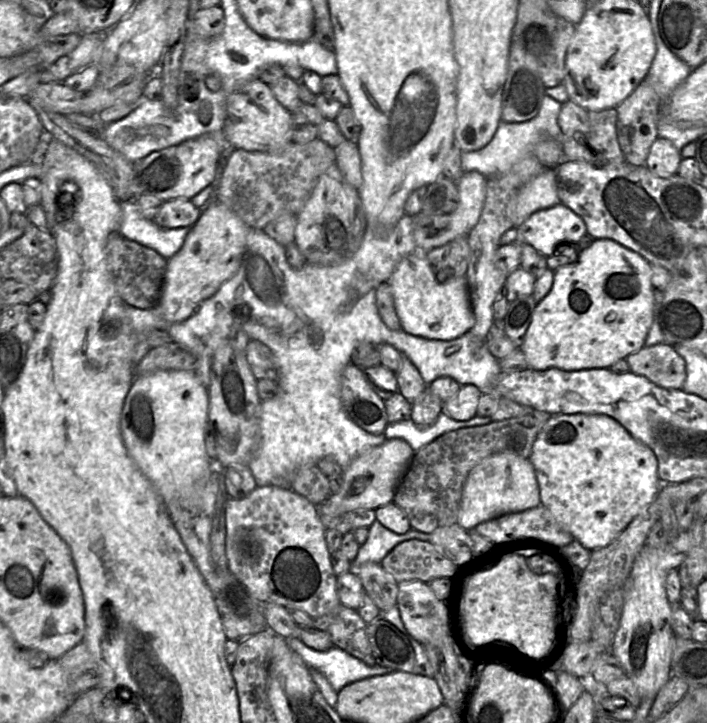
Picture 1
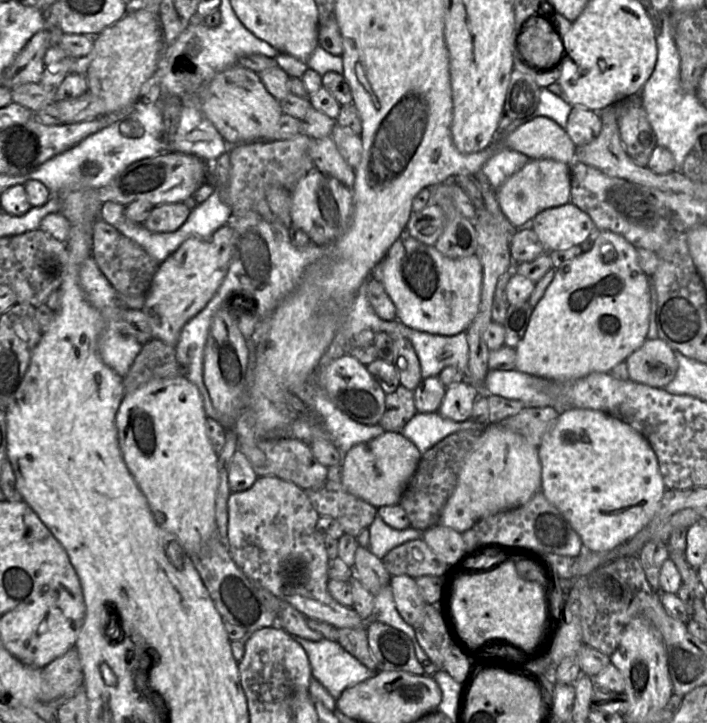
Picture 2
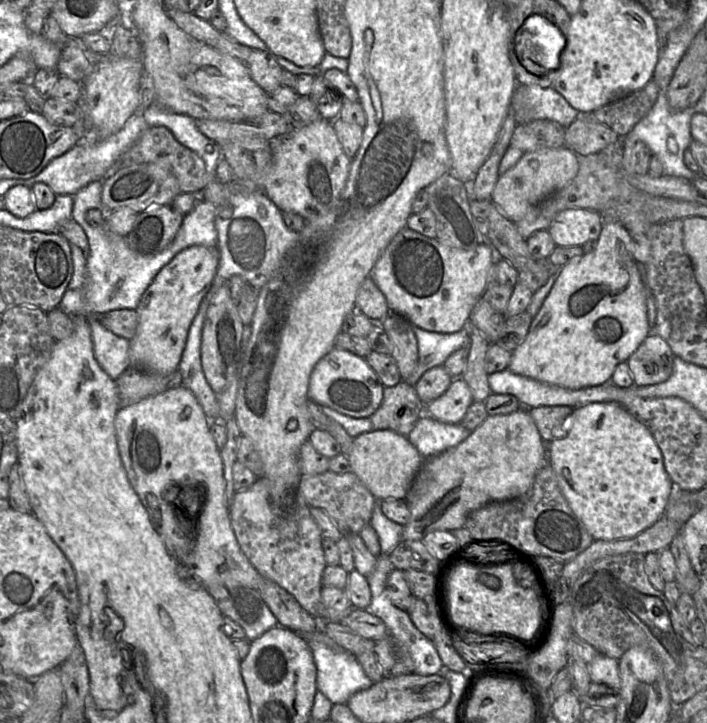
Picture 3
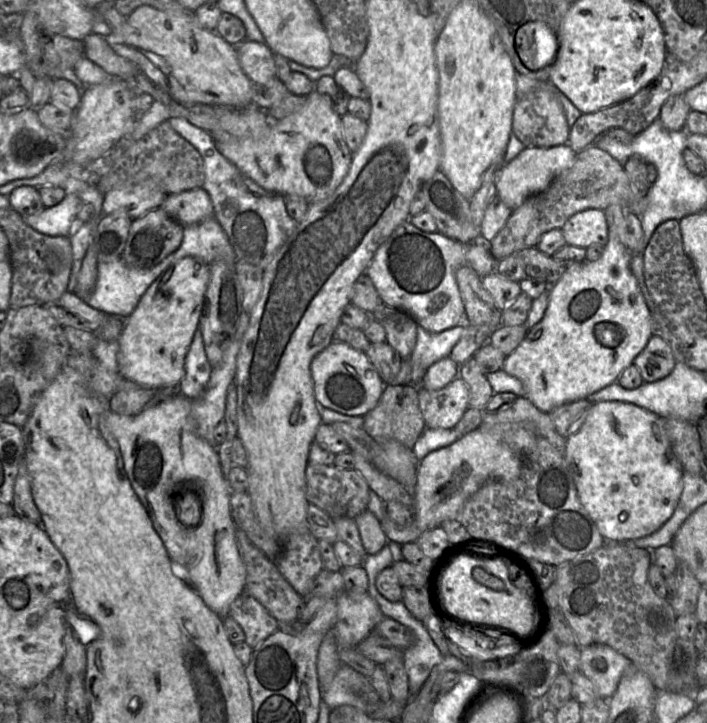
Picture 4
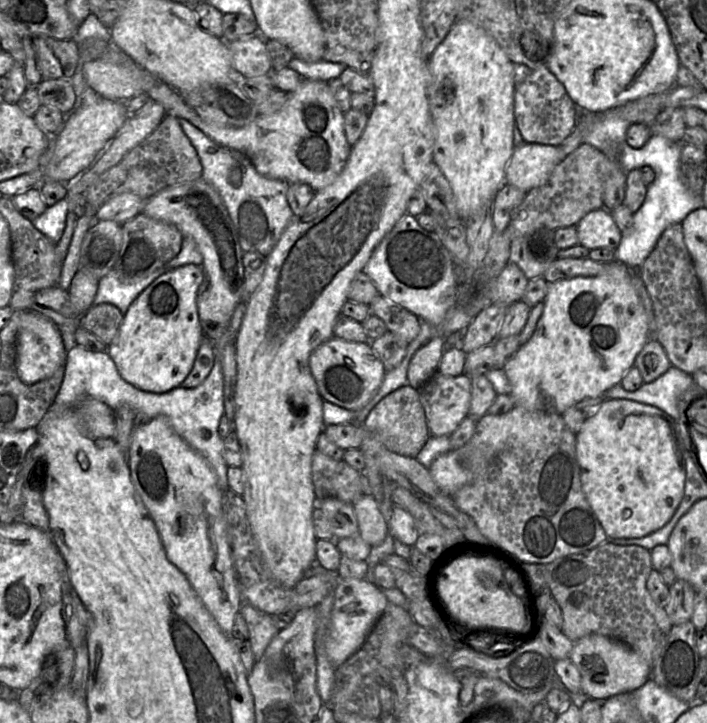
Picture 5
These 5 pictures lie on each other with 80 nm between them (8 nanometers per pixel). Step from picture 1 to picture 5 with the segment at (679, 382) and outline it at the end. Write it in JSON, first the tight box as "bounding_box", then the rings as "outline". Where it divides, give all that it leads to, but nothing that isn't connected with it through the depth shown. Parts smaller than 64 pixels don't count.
{"bounding_box":[634,338,672,383],"outline":[[[650,338],[637,355],[634,365],[645,383],[653,382],[664,374],[672,363],[661,343]]]}

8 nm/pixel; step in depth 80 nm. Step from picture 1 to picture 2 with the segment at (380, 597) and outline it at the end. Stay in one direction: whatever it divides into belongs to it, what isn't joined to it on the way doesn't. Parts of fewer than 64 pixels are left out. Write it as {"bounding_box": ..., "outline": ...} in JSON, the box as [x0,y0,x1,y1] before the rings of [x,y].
{"bounding_box":[353,546,391,595],"outline":[[[358,546],[355,553],[353,573],[362,585],[373,595],[390,584],[391,575],[384,567],[382,560],[368,548]]]}

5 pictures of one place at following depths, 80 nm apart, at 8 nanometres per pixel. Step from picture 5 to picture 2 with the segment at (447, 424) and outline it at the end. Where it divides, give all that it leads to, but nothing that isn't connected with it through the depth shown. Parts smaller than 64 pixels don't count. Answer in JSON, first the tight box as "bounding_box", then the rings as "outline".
{"bounding_box":[438,381,482,422],"outline":[[[467,381],[451,384],[446,388],[438,413],[456,422],[470,418],[475,400],[482,395],[480,389]]]}

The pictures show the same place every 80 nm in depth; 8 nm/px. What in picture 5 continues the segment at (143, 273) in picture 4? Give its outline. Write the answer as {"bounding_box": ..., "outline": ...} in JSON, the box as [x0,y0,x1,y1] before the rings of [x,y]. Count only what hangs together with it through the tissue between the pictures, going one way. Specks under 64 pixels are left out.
{"bounding_box":[93,267,163,316],"outline":[[[161,267],[146,277],[126,279],[119,276],[115,269],[111,270],[99,280],[93,305],[112,304],[125,316],[137,297],[163,274]]]}

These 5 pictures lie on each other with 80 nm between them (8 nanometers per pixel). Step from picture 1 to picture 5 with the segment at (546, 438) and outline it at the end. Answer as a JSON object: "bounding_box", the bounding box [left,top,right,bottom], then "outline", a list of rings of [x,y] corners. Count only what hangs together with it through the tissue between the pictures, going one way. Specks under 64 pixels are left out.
{"bounding_box":[576,399,690,539],"outline":[[[606,399],[589,417],[579,433],[576,434],[576,458],[580,467],[580,479],[585,497],[594,511],[609,539],[642,538],[665,526],[675,514],[684,496],[685,489],[685,461],[690,453],[683,446],[675,420],[664,411],[643,403],[628,399]]]}

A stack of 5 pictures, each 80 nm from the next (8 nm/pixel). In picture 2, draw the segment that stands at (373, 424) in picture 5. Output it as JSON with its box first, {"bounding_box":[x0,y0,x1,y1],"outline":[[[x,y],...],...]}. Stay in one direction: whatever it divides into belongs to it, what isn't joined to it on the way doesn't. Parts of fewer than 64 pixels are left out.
{"bounding_box":[378,385,415,433],"outline":[[[399,385],[394,392],[385,395],[385,411],[378,424],[385,431],[400,433],[415,414],[413,391]]]}

